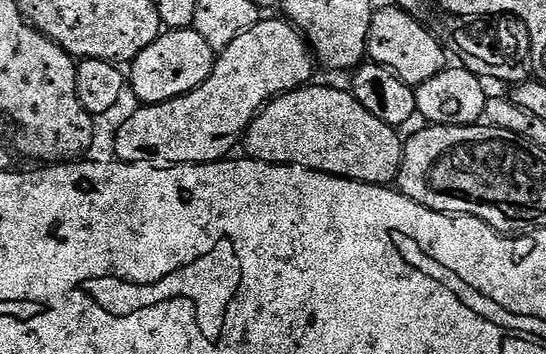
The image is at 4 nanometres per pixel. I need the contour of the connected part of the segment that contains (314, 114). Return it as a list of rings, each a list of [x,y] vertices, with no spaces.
[[[316,86],[288,91],[260,110],[242,139],[247,158],[305,167],[359,183],[391,184],[400,172],[404,152],[401,132],[366,113],[351,90]]]

